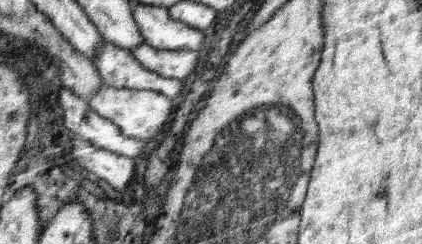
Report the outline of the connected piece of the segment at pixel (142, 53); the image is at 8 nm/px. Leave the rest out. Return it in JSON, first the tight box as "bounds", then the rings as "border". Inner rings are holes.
{"bounds":[132,43,199,80],"border":[[[141,43],[132,55],[148,70],[181,80],[193,74],[199,62],[199,53],[193,50],[157,50],[147,43]]]}

